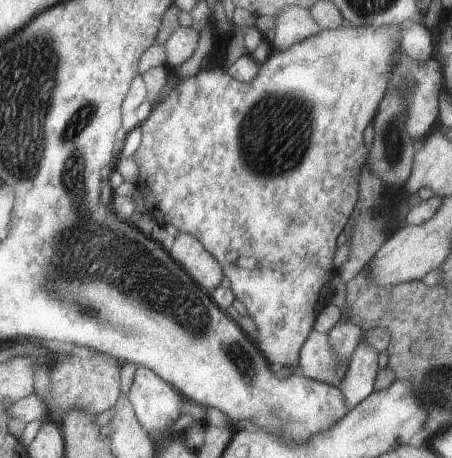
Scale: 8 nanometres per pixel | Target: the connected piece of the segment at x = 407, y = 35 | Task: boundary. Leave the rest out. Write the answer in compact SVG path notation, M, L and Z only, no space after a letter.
M408 21L400 24L400 48L416 63L424 65L424 61L433 58L431 36L430 31L420 23Z

